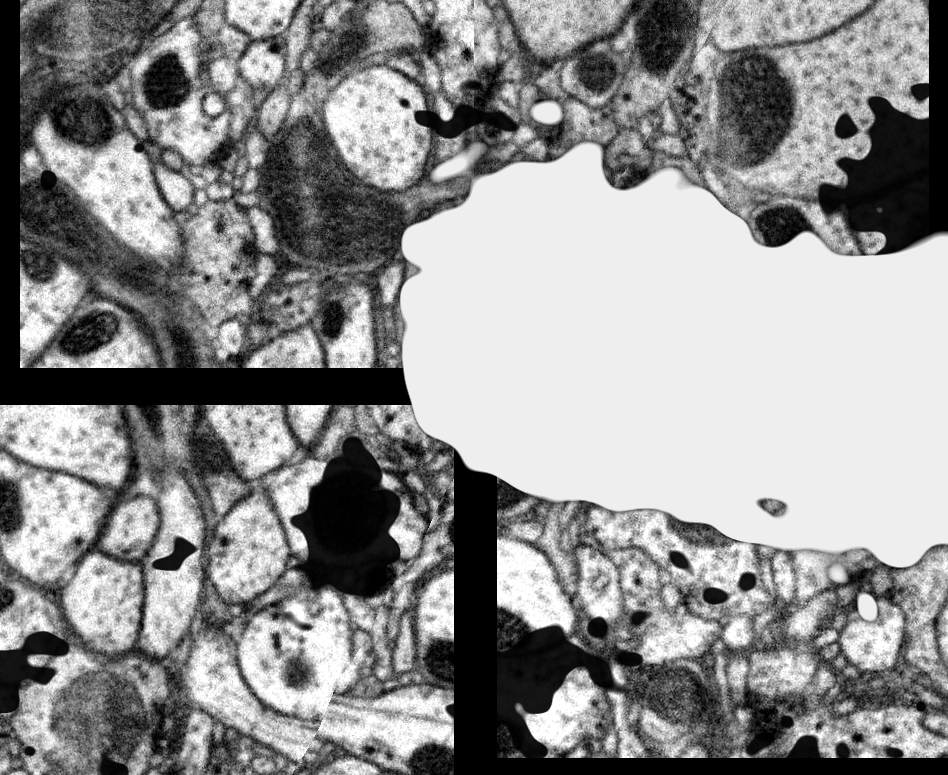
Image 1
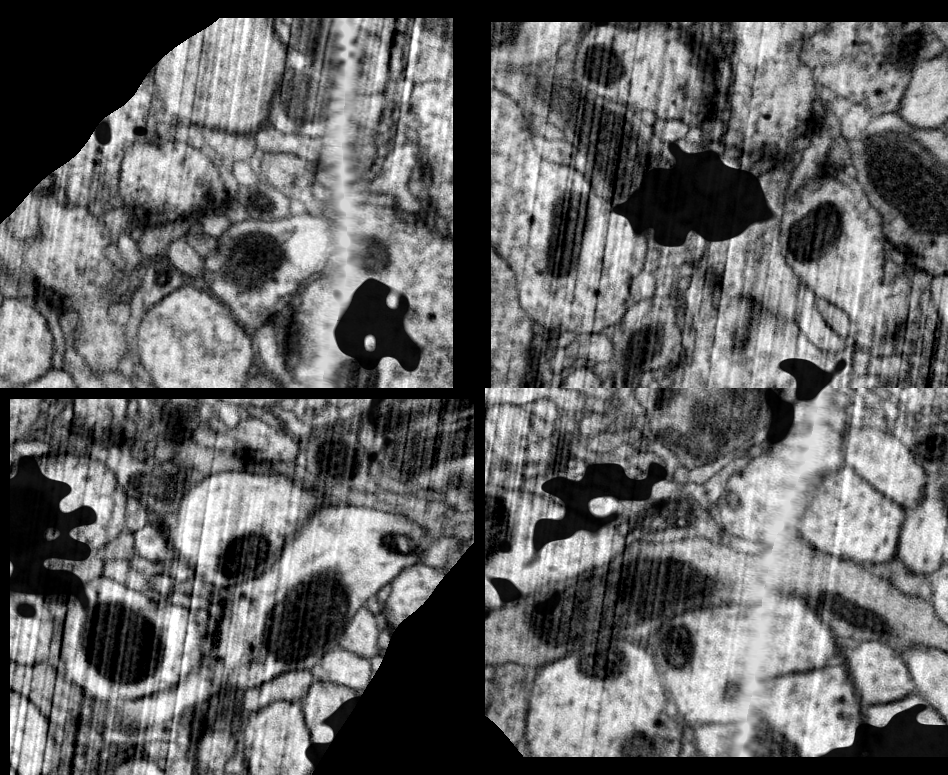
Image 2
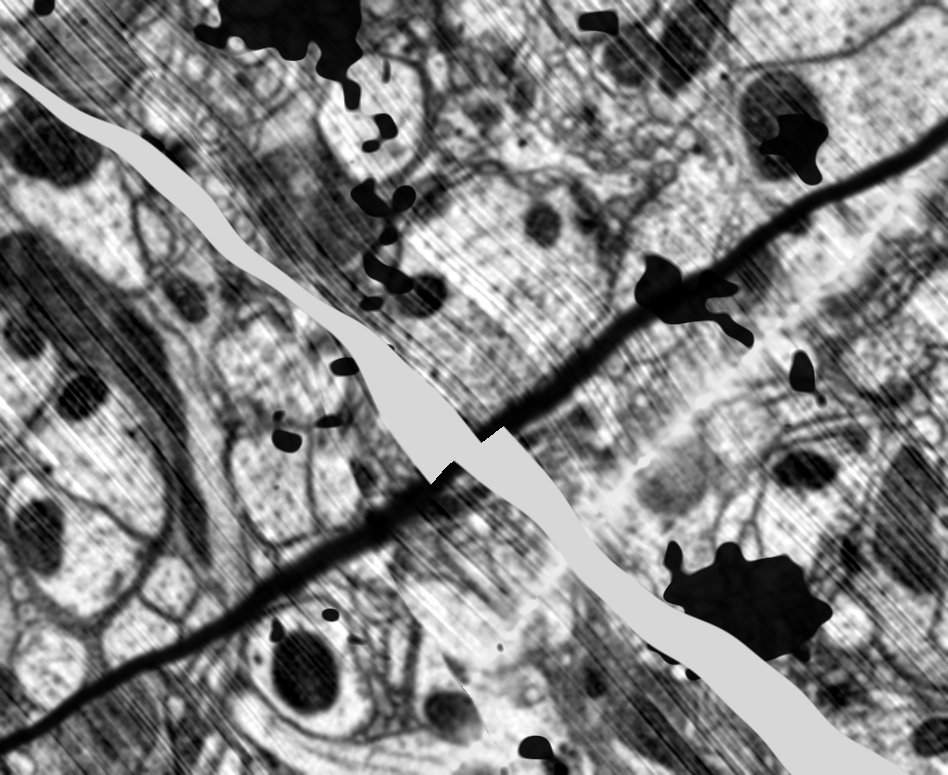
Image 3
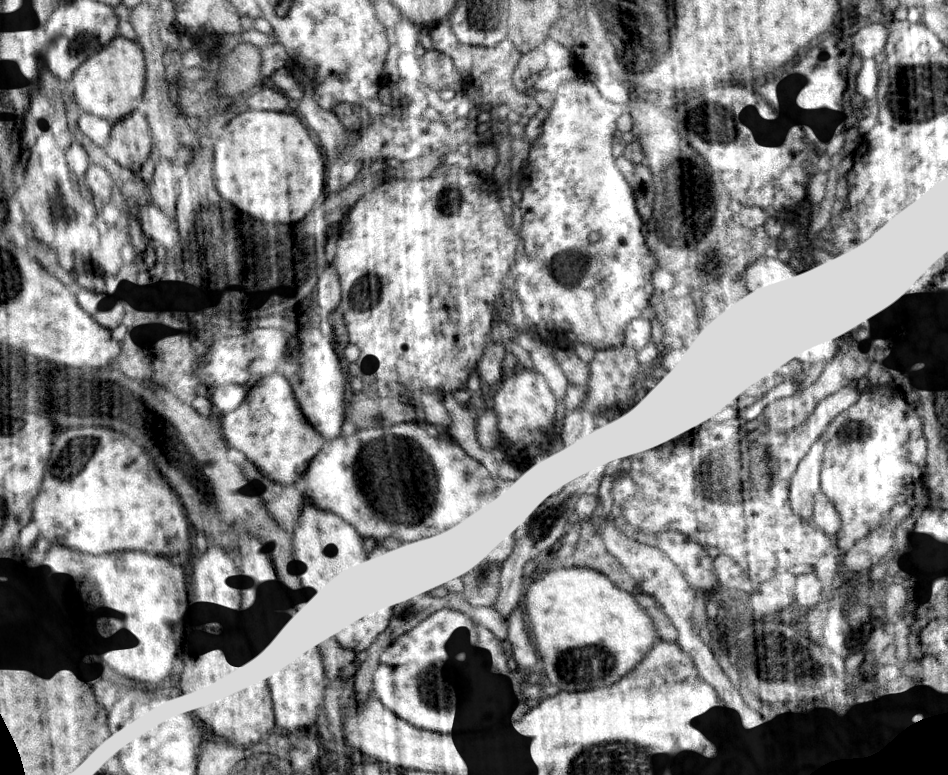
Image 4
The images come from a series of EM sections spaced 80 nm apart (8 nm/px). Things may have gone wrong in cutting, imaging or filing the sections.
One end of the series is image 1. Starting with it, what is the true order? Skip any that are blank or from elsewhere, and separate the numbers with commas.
1, 4, 3, 2

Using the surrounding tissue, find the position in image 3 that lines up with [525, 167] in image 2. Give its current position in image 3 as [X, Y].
[695, 251]

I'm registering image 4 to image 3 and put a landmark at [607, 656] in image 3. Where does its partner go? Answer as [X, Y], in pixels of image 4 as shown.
[734, 613]

